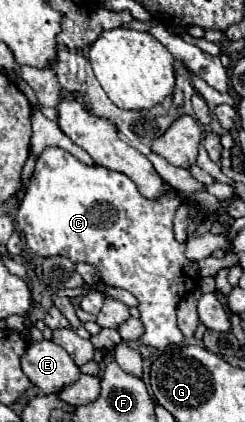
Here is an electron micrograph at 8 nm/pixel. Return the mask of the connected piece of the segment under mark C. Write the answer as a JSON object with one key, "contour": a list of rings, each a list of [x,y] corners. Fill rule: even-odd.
{"contour":[[[45,149],[37,159],[35,173],[29,179],[25,197],[19,205],[17,227],[23,233],[31,253],[39,257],[65,255],[73,263],[89,263],[101,273],[101,281],[105,285],[131,291],[139,301],[139,319],[145,327],[139,343],[165,349],[169,345],[183,343],[185,337],[177,327],[177,305],[185,293],[193,291],[193,287],[199,287],[201,279],[197,261],[187,259],[185,243],[179,243],[173,237],[173,217],[179,205],[181,199],[175,191],[163,193],[161,199],[147,199],[125,173],[111,171],[107,167],[87,167],[63,149]]]}

